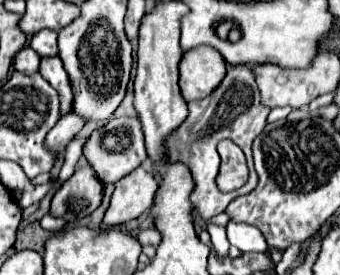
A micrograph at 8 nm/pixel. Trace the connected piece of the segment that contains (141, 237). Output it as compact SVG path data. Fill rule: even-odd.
M146 227L146 229L140 229L138 231L138 241L142 243L142 245L158 245L160 243L160 233L154 229L154 227Z

